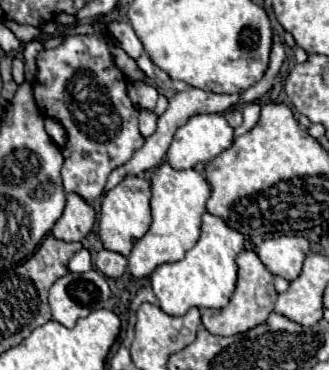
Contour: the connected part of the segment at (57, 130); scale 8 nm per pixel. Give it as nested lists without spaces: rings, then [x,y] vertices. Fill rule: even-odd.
[[[46,118],[46,120],[44,120],[44,126],[46,126],[46,130],[48,130],[48,136],[50,136],[60,148],[64,148],[68,136],[66,136],[66,130],[60,126],[60,122],[56,122],[56,120],[52,120],[52,118]]]

